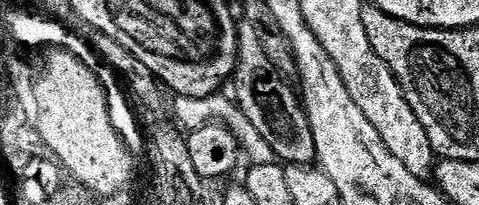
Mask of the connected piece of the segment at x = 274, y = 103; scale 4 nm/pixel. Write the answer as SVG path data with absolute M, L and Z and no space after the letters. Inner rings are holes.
M241 20L237 24L236 34L238 35L238 59L234 85L236 81L236 101L240 104L245 119L252 124L252 129L257 133L260 141L270 143L270 151L274 151L277 162L284 165L312 165L316 159L314 131L310 131L310 119L304 109L301 94L293 86L292 90L286 78L276 70L274 63L270 63L270 55L266 55L266 50L262 47L262 39L258 39L258 31L254 23Z

